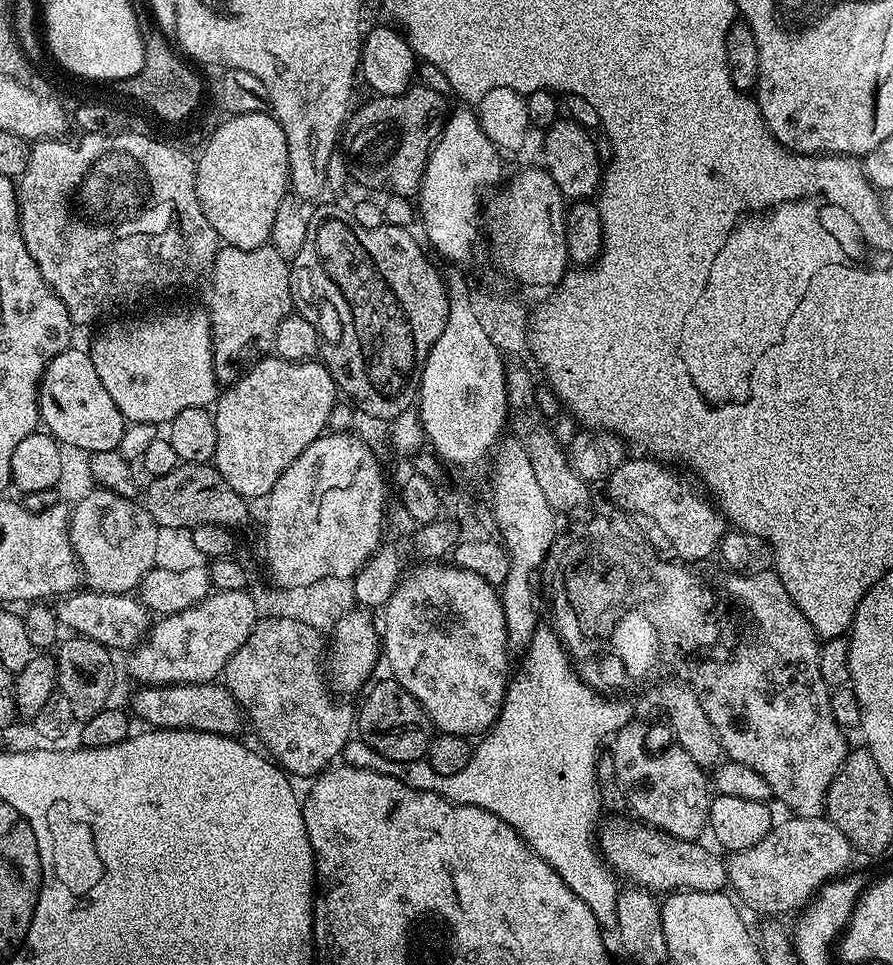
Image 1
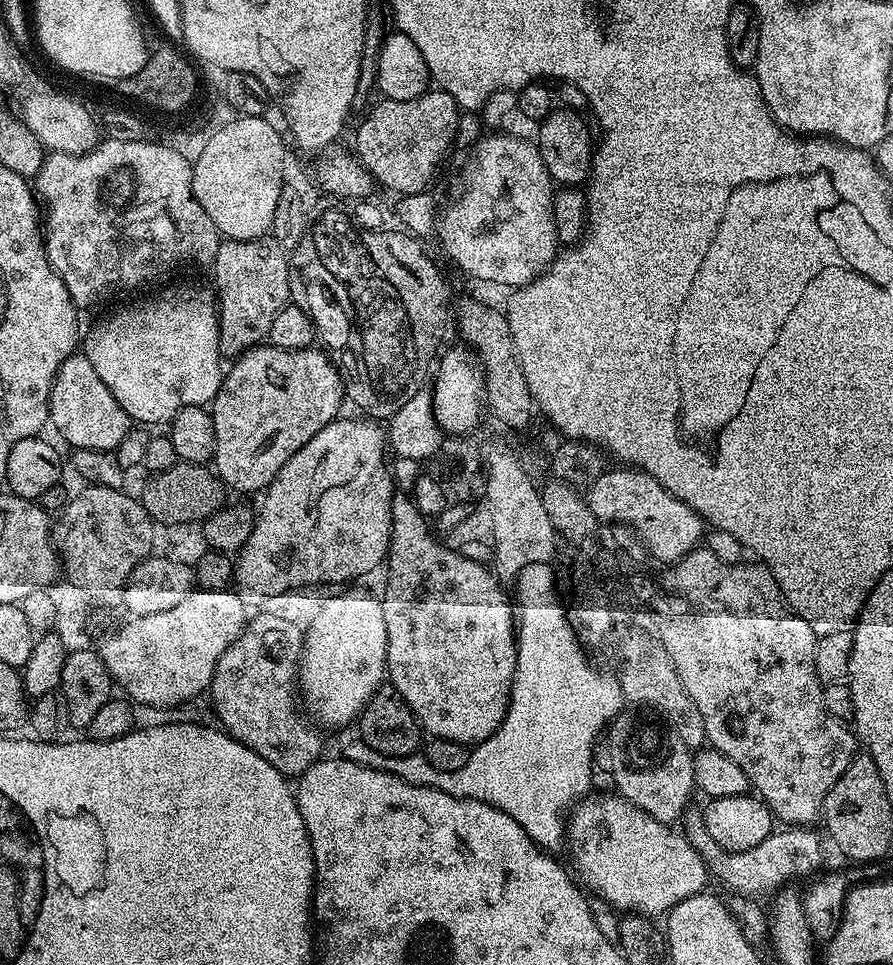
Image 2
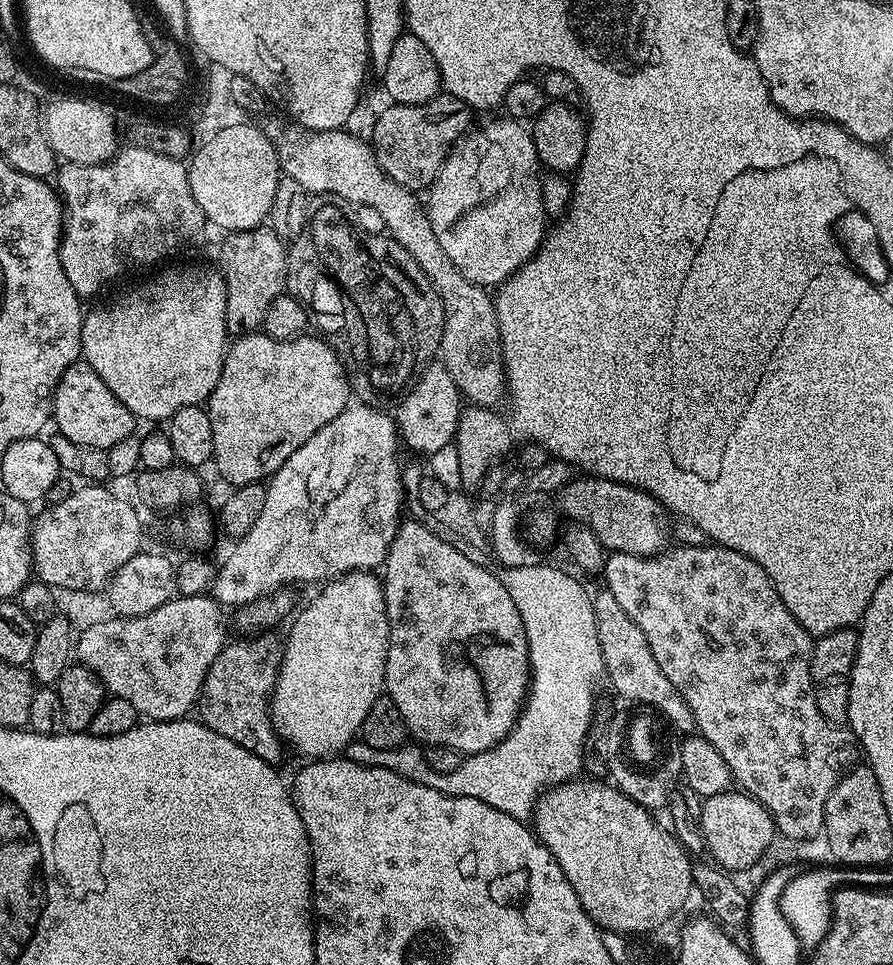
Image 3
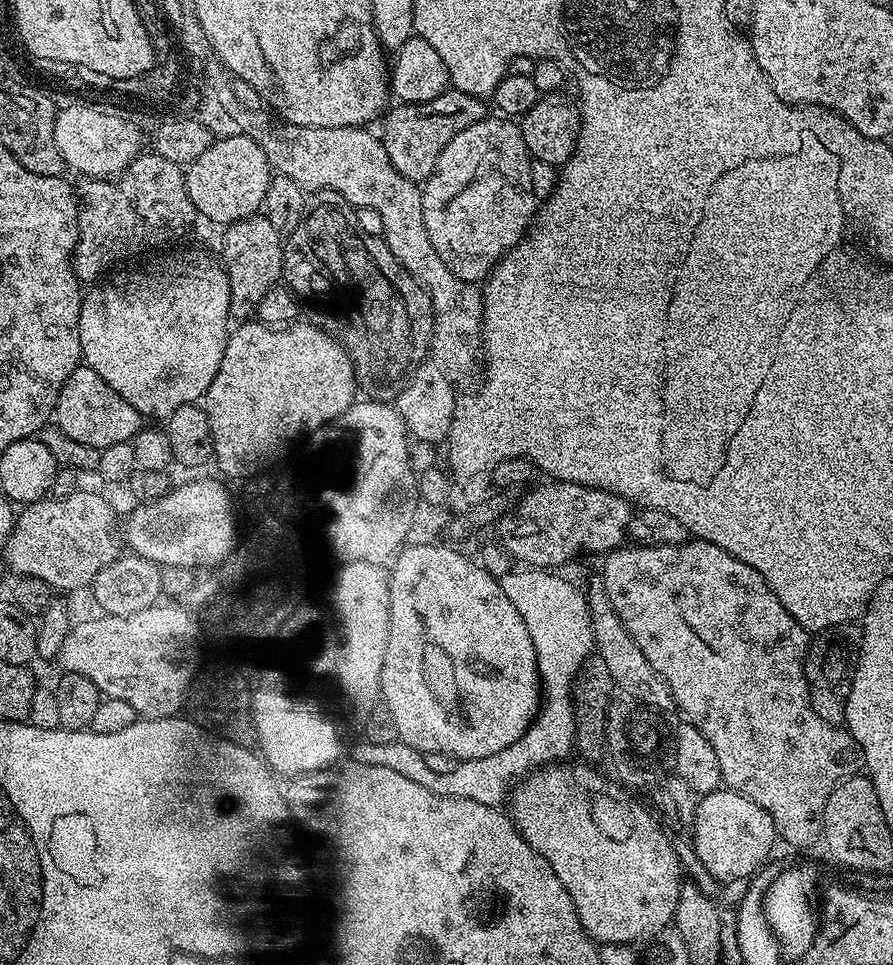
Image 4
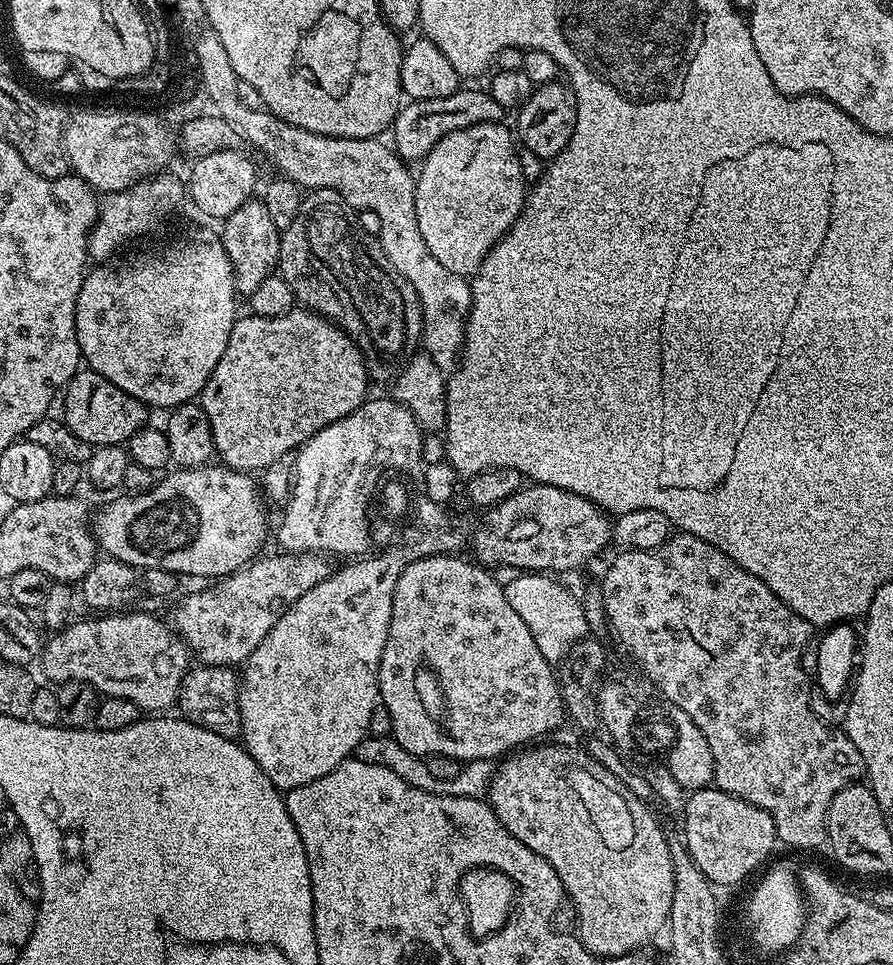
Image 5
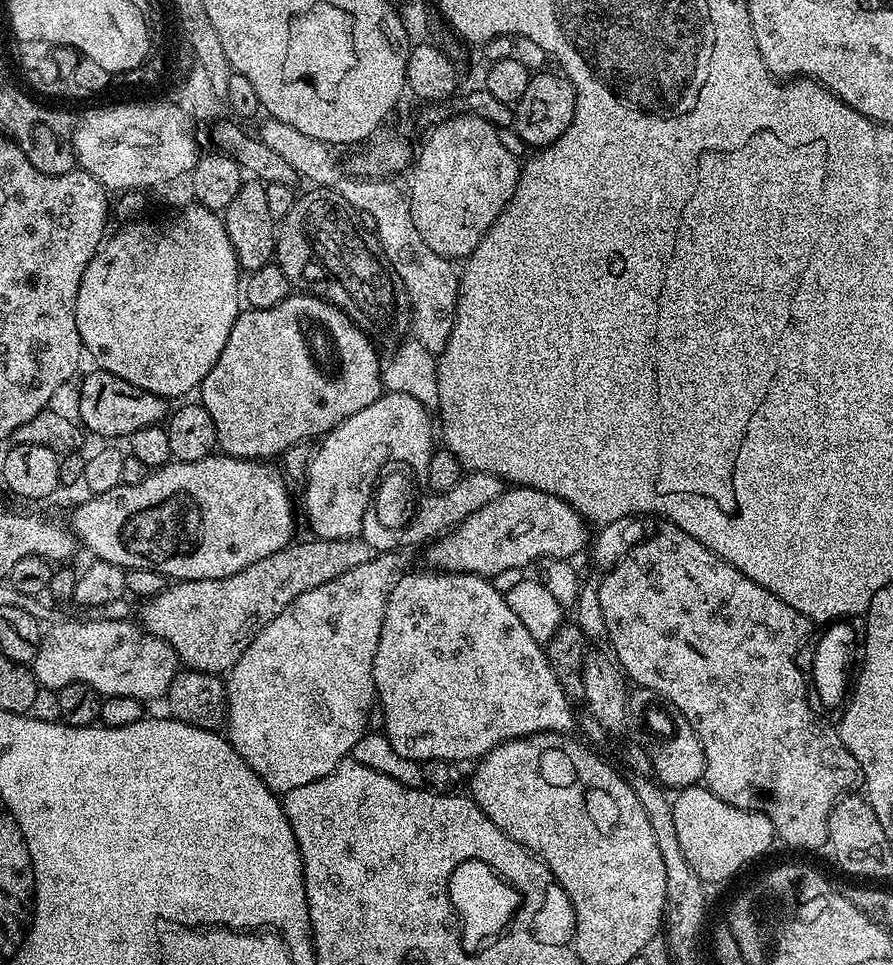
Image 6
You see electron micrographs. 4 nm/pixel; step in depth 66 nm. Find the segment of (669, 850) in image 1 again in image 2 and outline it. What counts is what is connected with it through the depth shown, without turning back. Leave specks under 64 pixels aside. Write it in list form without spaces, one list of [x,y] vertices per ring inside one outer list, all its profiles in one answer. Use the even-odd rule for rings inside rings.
[[[592,794],[581,800],[567,821],[566,844],[572,847],[579,879],[620,914],[656,918],[678,902],[701,895],[710,882],[702,858],[683,831],[658,822],[619,794]]]

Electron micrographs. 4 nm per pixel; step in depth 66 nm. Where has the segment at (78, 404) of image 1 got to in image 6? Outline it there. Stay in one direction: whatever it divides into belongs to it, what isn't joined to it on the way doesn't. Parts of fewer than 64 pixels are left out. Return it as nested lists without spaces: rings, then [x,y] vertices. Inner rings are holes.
[[[92,370],[80,384],[80,401],[76,408],[80,411],[79,423],[85,429],[88,427],[94,435],[126,438],[134,434],[134,430],[142,430],[142,426],[160,424],[169,415],[168,404],[165,397],[150,394],[114,374]]]

